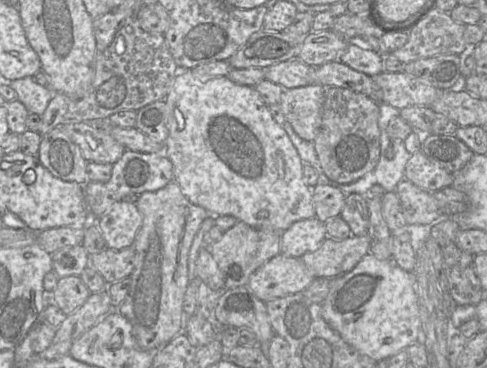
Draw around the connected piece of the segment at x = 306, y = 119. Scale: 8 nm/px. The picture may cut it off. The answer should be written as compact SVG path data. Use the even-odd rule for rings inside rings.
M313 83L306 86L285 88L280 108L296 132L304 140L313 141L322 122L322 106L326 87Z

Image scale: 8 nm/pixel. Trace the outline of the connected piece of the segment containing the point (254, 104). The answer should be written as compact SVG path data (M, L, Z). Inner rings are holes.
M190 69L181 70L165 103L169 129L165 155L173 164L174 181L192 204L204 208L212 216L233 216L239 222L266 230L286 231L297 221L315 217L312 188L305 183L304 163L285 129L274 120L254 87L237 84L227 76L201 80ZM175 110L184 116L183 130L178 128Z

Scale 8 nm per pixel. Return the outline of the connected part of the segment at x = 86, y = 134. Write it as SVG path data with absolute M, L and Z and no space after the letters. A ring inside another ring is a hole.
M87 122L69 123L62 127L72 142L78 145L87 162L113 165L126 151L107 131L94 128Z

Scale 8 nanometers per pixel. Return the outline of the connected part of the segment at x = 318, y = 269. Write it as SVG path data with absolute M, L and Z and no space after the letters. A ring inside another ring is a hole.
M368 235L343 240L327 237L316 250L301 259L316 278L332 278L351 271L369 252Z

